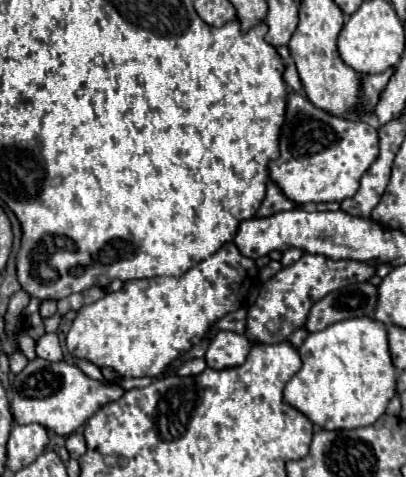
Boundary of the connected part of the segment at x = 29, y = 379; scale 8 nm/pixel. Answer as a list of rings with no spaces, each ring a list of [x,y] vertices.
[[[34,358],[28,366],[16,374],[8,396],[12,398],[12,414],[18,424],[42,424],[48,430],[68,436],[76,432],[96,410],[104,408],[120,400],[124,388],[110,382],[100,382],[88,378],[78,366],[62,362],[46,362],[42,358]]]

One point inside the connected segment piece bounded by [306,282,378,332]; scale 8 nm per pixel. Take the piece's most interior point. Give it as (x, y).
(359, 299)

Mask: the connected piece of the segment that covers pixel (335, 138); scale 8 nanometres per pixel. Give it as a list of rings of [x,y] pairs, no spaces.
[[[292,92],[280,136],[280,162],[270,162],[270,178],[296,204],[342,202],[356,194],[360,176],[378,156],[378,142],[378,130],[372,124],[316,110],[308,98]]]

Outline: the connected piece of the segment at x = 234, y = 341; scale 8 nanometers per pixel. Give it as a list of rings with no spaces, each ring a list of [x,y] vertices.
[[[218,332],[206,350],[206,364],[214,370],[240,366],[250,352],[250,342],[246,336],[236,332]]]

